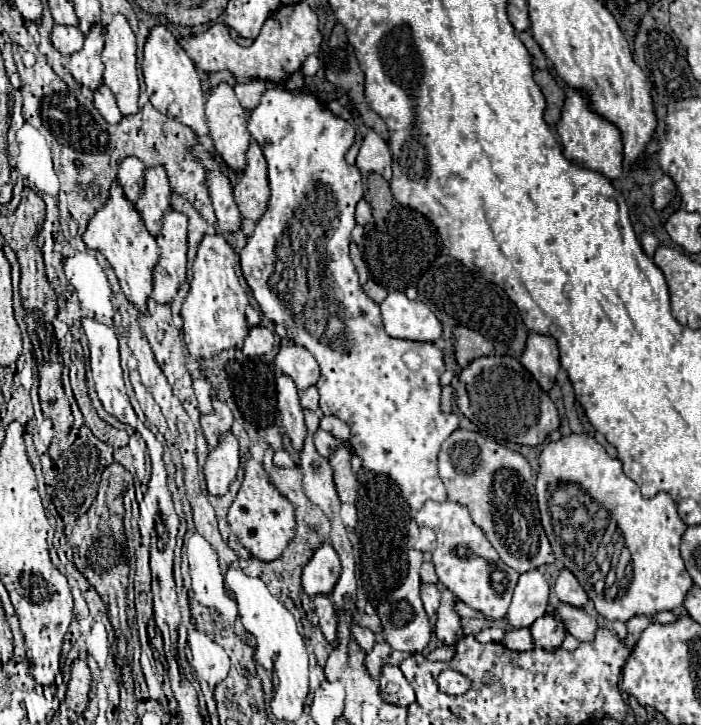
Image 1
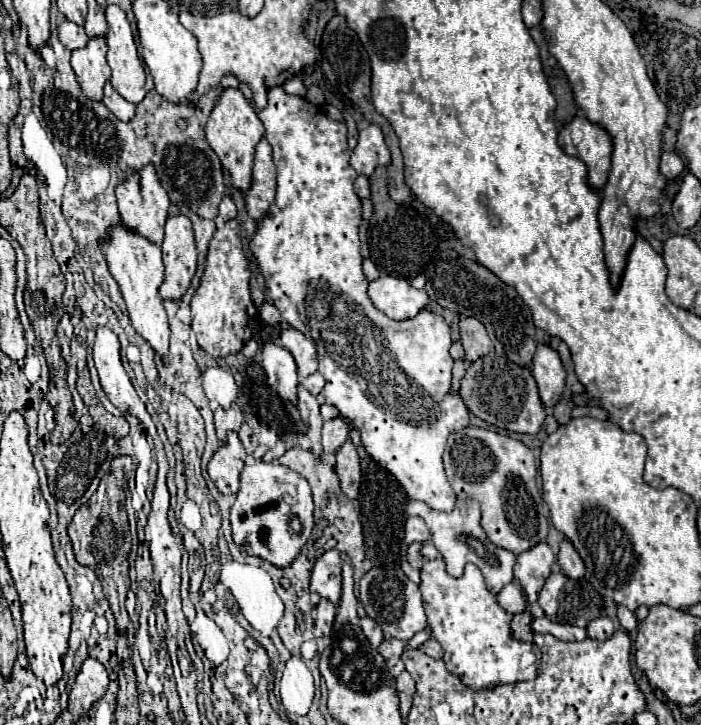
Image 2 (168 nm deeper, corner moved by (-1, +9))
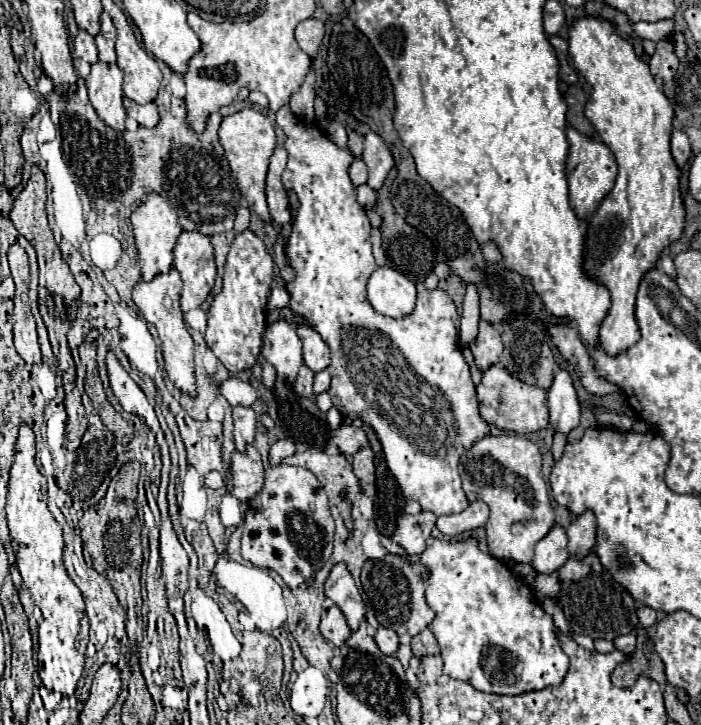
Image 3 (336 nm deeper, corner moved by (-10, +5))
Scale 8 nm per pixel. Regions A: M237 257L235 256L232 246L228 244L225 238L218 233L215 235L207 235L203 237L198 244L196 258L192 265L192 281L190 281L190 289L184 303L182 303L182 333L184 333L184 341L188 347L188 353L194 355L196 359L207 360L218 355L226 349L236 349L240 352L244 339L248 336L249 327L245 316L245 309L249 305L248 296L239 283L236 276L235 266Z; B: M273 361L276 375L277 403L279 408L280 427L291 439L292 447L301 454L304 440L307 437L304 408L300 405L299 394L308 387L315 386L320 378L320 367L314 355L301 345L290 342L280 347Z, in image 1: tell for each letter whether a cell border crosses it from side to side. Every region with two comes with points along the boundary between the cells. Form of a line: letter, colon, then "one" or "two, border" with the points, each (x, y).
A: one
B: two, border (278, 375), (281, 373), (285, 374), (300, 392)

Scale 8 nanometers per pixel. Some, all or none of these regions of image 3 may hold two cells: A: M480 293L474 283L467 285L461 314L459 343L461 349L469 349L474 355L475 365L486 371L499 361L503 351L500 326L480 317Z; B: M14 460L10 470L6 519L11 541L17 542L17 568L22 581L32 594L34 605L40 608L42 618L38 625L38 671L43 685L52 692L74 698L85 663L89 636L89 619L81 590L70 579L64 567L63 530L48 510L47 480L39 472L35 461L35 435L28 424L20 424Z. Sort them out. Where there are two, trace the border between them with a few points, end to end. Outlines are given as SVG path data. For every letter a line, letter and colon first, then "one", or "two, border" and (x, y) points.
A: two, border (481, 319), (478, 322), (477, 334), (469, 344), (469, 348)
B: one

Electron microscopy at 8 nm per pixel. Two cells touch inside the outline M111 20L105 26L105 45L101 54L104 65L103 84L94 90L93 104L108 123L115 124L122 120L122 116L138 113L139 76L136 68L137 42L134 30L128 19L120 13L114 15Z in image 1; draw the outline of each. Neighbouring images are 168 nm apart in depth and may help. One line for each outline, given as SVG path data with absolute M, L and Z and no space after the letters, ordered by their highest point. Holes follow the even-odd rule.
M118 13L111 18L112 21L105 26L105 45L101 54L101 61L104 65L103 71L103 84L109 87L110 91L116 98L118 109L120 109L123 116L133 115L138 113L138 73L136 63L137 42L134 34L134 30L124 17L124 15Z
M100 84L93 94L94 107L108 123L115 124L122 120L123 113L118 109L116 98L106 84Z

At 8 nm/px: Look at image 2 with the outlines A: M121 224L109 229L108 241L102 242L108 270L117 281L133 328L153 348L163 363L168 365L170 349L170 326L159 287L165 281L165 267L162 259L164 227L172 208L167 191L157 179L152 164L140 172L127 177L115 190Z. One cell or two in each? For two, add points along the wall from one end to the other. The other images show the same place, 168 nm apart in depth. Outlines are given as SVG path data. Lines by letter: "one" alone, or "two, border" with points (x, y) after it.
A: two, border (121, 224), (141, 235), (160, 245)

